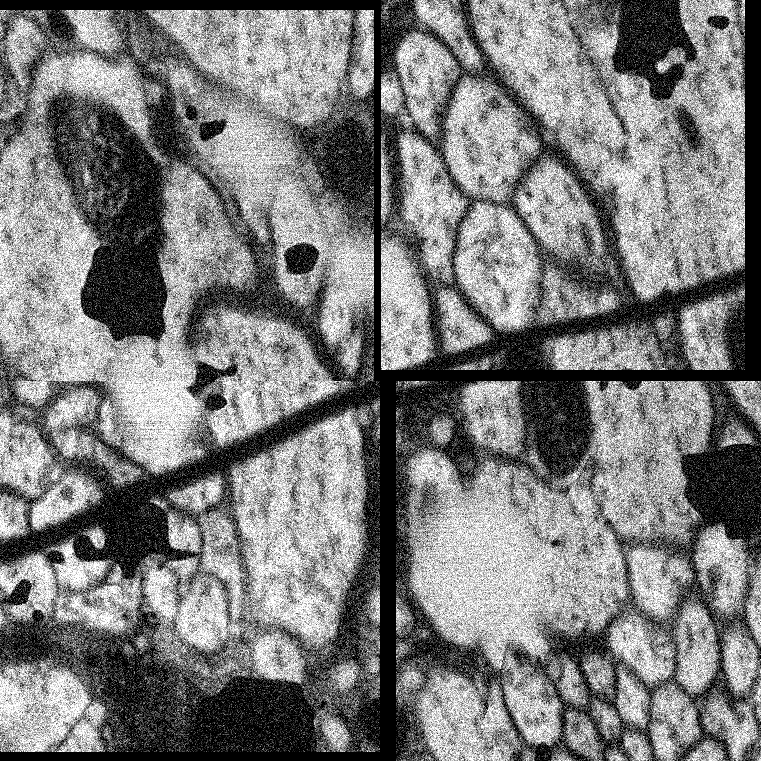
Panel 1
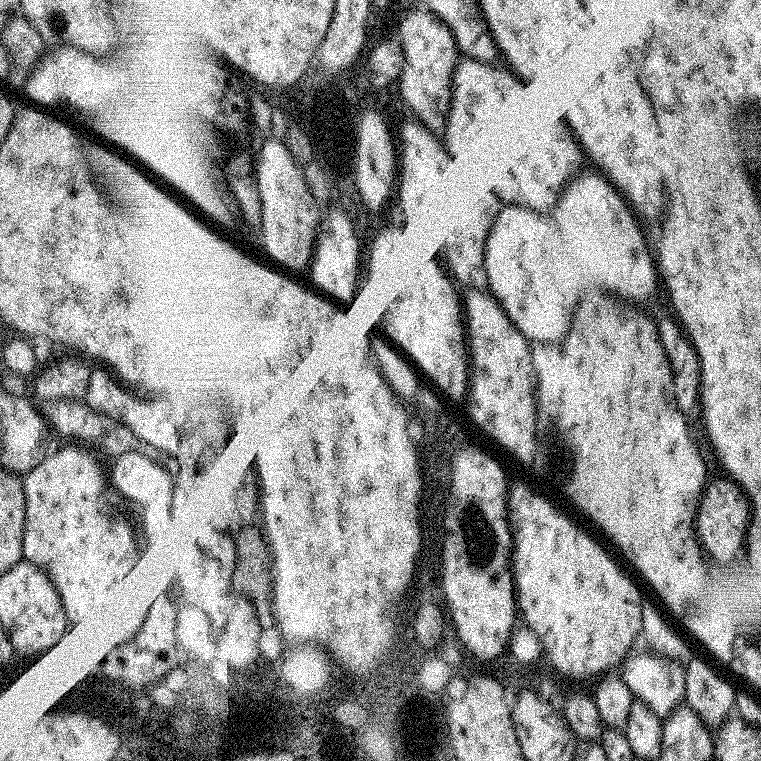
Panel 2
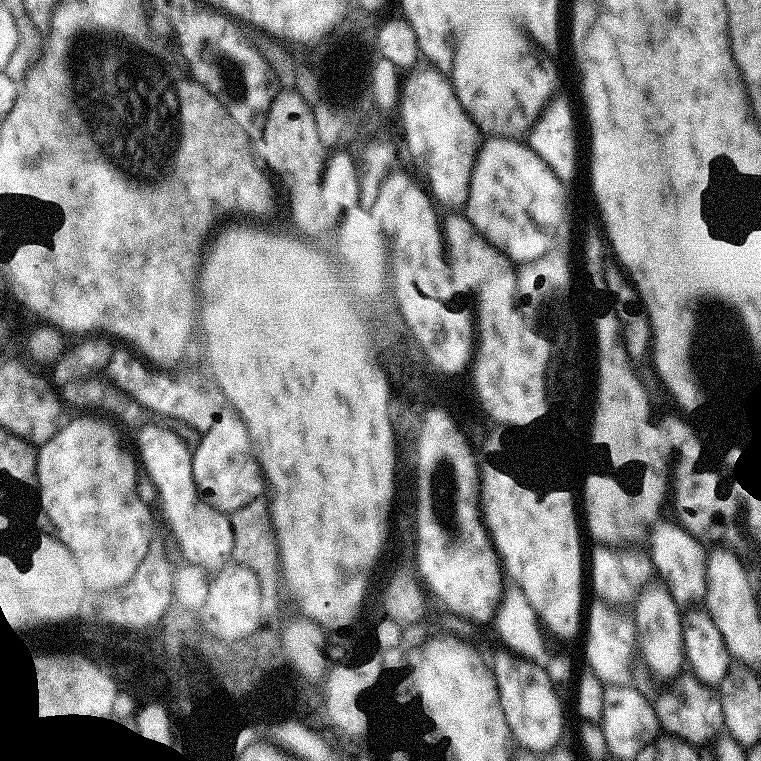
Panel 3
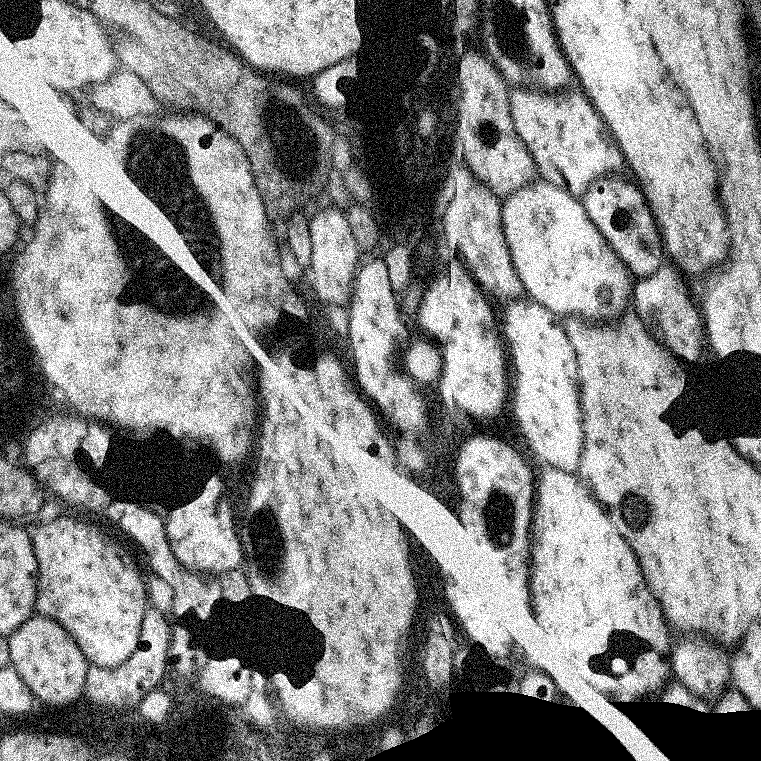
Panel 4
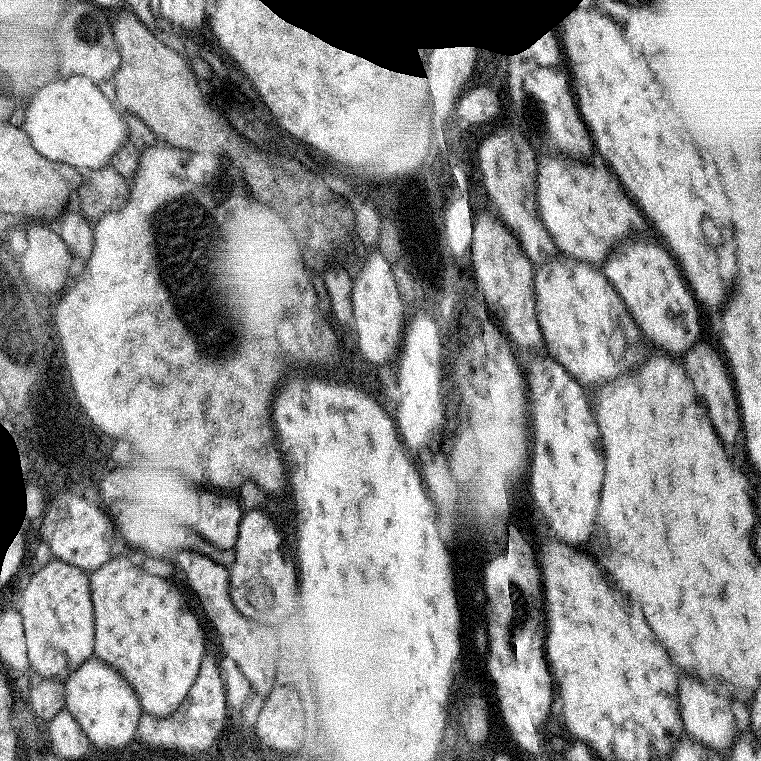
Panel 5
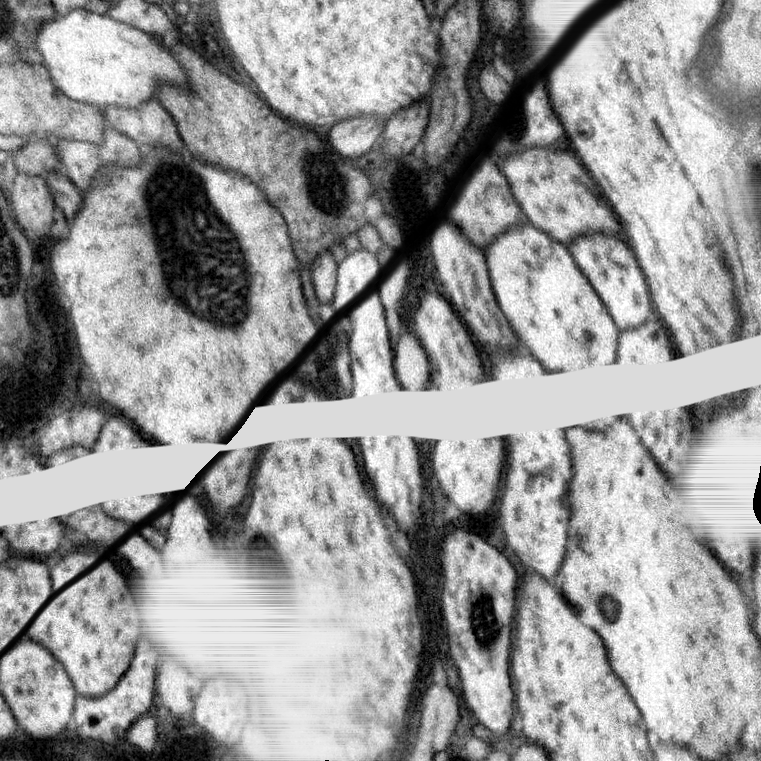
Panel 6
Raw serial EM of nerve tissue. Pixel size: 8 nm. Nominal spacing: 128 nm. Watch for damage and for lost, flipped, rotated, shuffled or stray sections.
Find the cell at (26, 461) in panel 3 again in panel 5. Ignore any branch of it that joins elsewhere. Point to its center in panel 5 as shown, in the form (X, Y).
(58, 616)

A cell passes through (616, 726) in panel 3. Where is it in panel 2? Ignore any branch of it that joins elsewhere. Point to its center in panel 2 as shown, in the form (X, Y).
(687, 747)

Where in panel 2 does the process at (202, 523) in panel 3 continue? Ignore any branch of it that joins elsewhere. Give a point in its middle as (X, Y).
(211, 585)

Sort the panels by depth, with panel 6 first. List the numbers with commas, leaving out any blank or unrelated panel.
6, 4, 5, 2, 1, 3

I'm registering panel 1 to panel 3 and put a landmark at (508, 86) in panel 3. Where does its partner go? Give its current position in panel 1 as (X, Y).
(485, 129)

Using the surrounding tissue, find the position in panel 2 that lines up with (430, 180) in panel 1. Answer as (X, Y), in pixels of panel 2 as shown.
(424, 145)

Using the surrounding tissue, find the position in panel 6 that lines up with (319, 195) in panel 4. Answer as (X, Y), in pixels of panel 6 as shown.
(336, 220)

